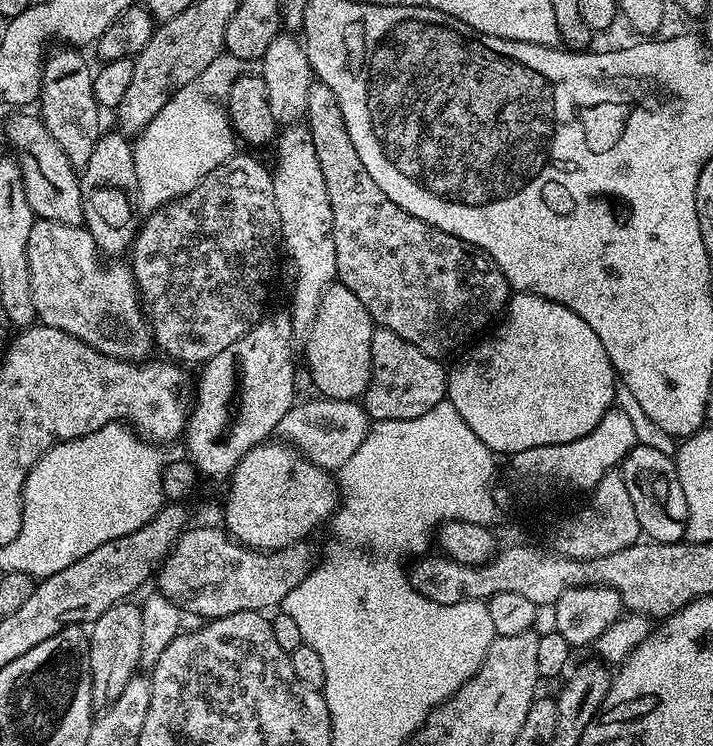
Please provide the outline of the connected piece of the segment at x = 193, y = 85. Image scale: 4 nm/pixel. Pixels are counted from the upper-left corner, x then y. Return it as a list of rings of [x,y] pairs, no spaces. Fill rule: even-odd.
[[[221,54],[210,62],[208,72],[210,74],[199,76],[179,88],[170,102],[154,114],[154,122],[135,137],[132,150],[136,171],[135,195],[141,213],[154,213],[171,200],[185,196],[198,187],[206,174],[222,166],[237,151],[237,141],[225,105],[216,104],[216,96],[227,97],[230,86],[234,86],[238,77],[245,75],[245,61]]]

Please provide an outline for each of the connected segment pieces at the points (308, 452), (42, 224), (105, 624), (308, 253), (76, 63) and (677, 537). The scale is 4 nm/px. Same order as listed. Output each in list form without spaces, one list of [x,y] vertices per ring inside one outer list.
[[[315,399],[293,404],[286,418],[278,422],[276,432],[281,441],[297,448],[310,462],[325,470],[338,470],[362,446],[370,427],[368,414],[363,403],[354,400]]]
[[[37,219],[36,225],[30,230],[30,246],[28,247],[28,257],[30,258],[30,286],[34,294],[34,306],[36,307],[36,314],[39,323],[45,324],[47,328],[57,328],[71,336],[77,336],[82,342],[86,342],[94,350],[98,350],[102,354],[106,354],[115,360],[130,360],[133,362],[144,362],[153,355],[154,341],[152,338],[152,329],[148,323],[148,318],[145,309],[142,307],[140,299],[140,290],[136,286],[136,280],[132,276],[131,267],[124,262],[112,262],[107,268],[103,264],[102,253],[99,246],[94,242],[94,238],[89,234],[88,229],[81,226],[75,228],[74,226],[66,226],[62,222],[54,222],[53,220]]]
[[[136,602],[115,604],[90,626],[88,645],[90,646],[91,694],[95,707],[105,708],[116,701],[122,690],[126,688],[126,683],[133,679],[139,669],[142,640],[141,605],[132,603]]]
[[[307,123],[285,124],[274,141],[276,165],[271,165],[274,182],[274,202],[278,202],[280,240],[296,267],[296,285],[292,288],[292,331],[297,337],[307,337],[318,314],[318,302],[322,294],[336,280],[336,255],[334,254],[334,210],[330,210],[330,194],[326,194],[326,178],[322,178],[322,166],[318,166],[318,154],[314,154],[314,138],[310,138]]]
[[[56,46],[47,53],[40,83],[38,115],[46,130],[54,134],[54,142],[62,146],[62,154],[70,158],[75,168],[83,170],[86,162],[90,162],[90,154],[94,154],[94,146],[102,135],[102,109],[94,98],[93,65],[88,65],[87,58],[80,52],[83,51],[72,46]]]
[[[637,444],[622,457],[618,471],[622,482],[626,482],[630,502],[634,502],[641,533],[649,541],[657,544],[681,543],[688,530],[688,511],[686,510],[686,494],[682,494],[682,482],[678,482],[675,459],[662,454],[662,450],[654,450],[645,444]]]

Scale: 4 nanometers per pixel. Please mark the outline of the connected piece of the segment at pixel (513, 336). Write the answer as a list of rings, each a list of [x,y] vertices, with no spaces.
[[[516,292],[495,328],[493,336],[485,335],[481,344],[473,343],[473,348],[450,368],[446,397],[454,410],[462,414],[462,422],[482,438],[487,448],[496,454],[515,454],[534,446],[574,442],[602,422],[602,414],[613,407],[618,377],[606,354],[606,346],[602,346],[598,334],[574,310],[529,292]]]

